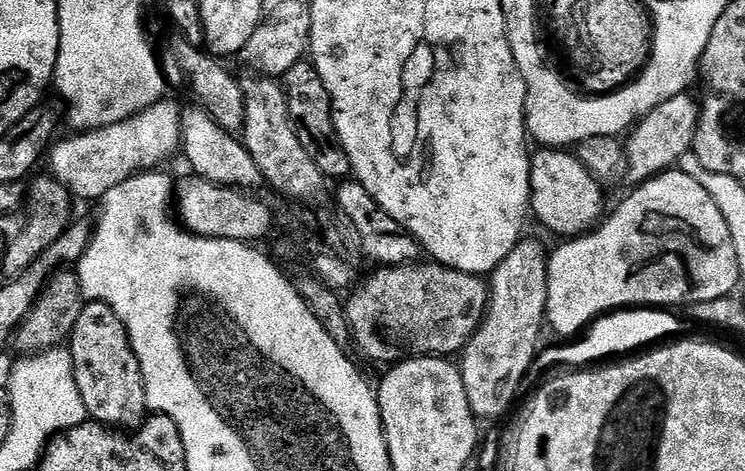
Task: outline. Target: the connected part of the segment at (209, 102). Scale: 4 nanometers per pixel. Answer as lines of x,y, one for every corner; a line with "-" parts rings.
179,38
162,54
162,68
169,77
177,76
192,91
197,105
211,114
227,132
239,133
244,126
244,91
240,88
240,80
232,77
223,68
217,57
201,50
197,45

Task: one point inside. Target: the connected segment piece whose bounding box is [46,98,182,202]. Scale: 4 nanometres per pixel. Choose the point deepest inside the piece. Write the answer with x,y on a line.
89,164

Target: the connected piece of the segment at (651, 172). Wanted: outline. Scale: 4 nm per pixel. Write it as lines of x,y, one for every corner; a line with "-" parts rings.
681,94
662,102
654,110
643,113
639,117
640,125
627,133
623,145
623,159
626,161
626,172
632,175
632,184
639,186
669,171
684,155
689,155
692,139
696,136
696,122
699,116
698,100
689,94

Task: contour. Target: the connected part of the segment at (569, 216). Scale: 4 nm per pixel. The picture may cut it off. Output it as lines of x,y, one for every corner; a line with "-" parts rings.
545,147
531,157
530,186
532,203
530,212
540,219
544,228
549,228
556,238
582,236
592,231
605,215
604,196
600,193
601,181
584,169
578,157
568,150

